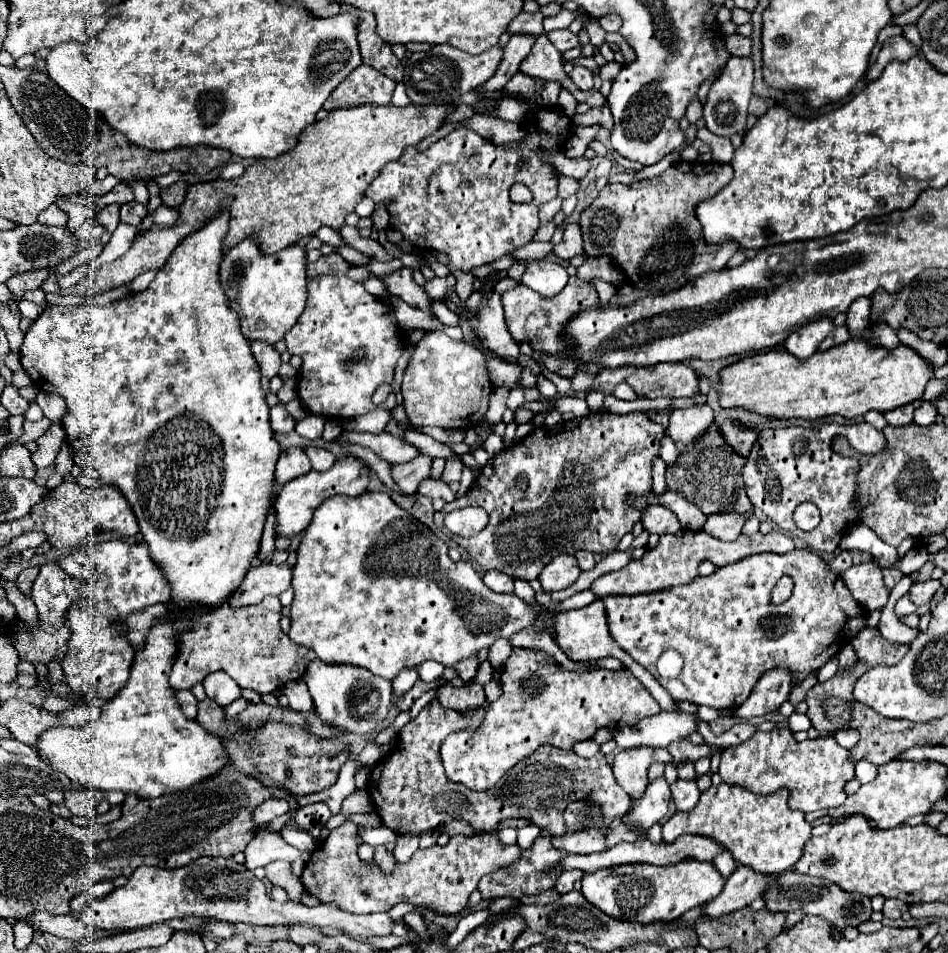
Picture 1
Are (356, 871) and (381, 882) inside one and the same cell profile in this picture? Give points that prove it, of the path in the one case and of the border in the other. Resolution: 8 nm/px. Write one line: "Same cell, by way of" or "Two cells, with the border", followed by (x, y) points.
Same cell, by way of (369, 873)

